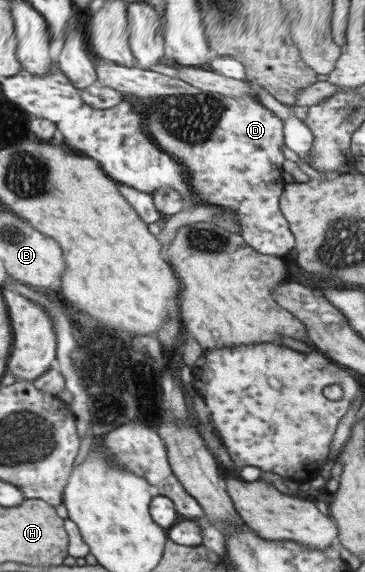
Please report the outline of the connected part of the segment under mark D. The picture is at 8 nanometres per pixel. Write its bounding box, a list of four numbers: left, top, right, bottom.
[93,59,296,258]

